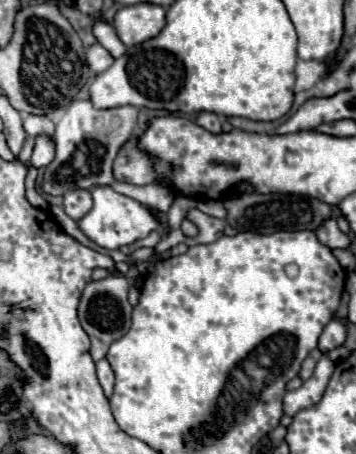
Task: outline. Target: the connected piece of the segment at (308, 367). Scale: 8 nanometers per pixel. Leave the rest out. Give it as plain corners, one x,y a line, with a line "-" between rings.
313,350
313,352
305,358
305,362
303,362
303,366
301,366
301,372
299,372
299,376
301,376
303,380
311,378
311,374
313,374
315,364
319,362
319,358
321,358
321,352
319,352
319,350

